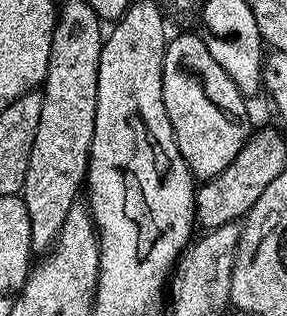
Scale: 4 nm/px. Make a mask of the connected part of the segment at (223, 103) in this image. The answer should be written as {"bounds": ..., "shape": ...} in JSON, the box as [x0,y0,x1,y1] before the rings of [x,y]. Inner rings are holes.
{"bounds":[163,35,251,180],"shape":[[[177,35],[168,40],[163,57],[163,105],[167,105],[167,117],[171,121],[171,129],[175,133],[175,141],[179,145],[179,153],[198,180],[213,179],[243,149],[243,145],[251,134],[249,127],[249,107],[247,97],[227,77],[227,73],[219,66],[219,61],[211,57],[211,49],[207,49],[204,38],[197,35]]]}

